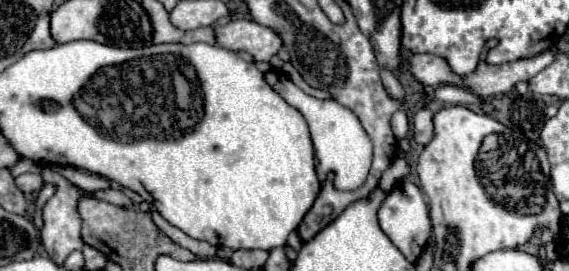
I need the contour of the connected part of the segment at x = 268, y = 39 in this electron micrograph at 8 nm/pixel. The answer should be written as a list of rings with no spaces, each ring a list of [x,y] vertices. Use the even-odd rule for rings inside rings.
[[[235,19],[235,21],[229,21],[223,27],[215,27],[215,37],[217,37],[217,45],[221,45],[229,51],[247,51],[257,61],[269,61],[283,47],[283,39],[273,29],[259,25],[251,19]]]

